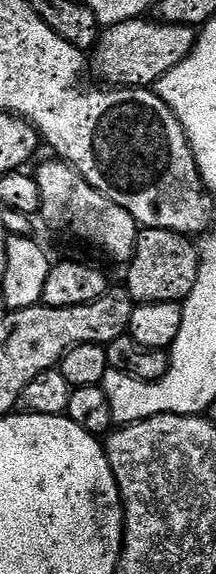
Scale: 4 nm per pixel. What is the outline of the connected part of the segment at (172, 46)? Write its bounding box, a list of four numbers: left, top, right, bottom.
[91,17,198,88]

